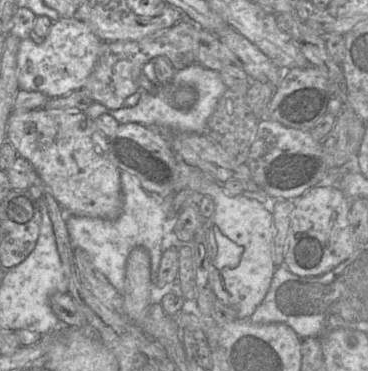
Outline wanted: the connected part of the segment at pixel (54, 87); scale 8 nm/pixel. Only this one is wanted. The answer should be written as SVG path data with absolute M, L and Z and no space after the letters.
M60 18L53 22L44 38L32 33L30 37L21 39L19 44L19 88L41 92L48 98L61 97L83 88L98 59L102 43L86 23L74 18Z

